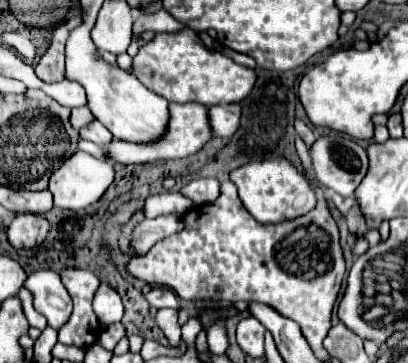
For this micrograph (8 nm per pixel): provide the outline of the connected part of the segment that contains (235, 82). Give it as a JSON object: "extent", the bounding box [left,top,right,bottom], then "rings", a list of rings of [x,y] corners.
{"extent":[133,27,257,107],"rings":[[[189,27],[177,33],[155,33],[155,37],[139,49],[133,65],[133,75],[137,75],[147,89],[175,103],[197,101],[209,107],[221,103],[241,103],[245,97],[249,97],[257,81],[253,69],[237,65],[219,51],[207,49],[197,31]]]}

